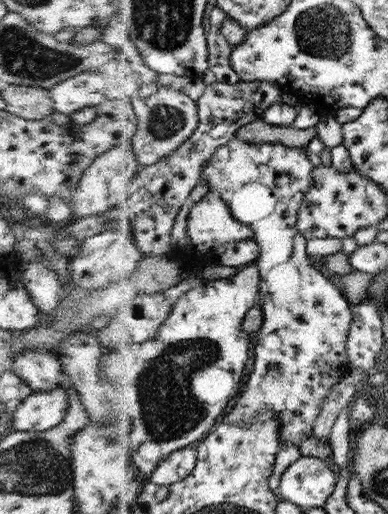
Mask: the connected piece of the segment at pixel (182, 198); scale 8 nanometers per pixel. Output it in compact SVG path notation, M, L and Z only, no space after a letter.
M241 81L237 84L224 82L211 83L206 86L204 93L198 100L201 126L195 134L177 152L161 162L141 170L132 189L130 203L125 200L117 205L110 213L101 216L81 218L66 229L63 234L57 234L54 229L45 225L33 228L31 225L18 228L19 236L27 237L35 243L45 240L52 242L55 237L73 235L82 242L85 238L95 236L109 228L134 228L133 235L139 249L148 257L167 256L171 251L171 232L175 220L185 204L192 202L192 193L203 178L205 164L219 152L221 146L229 144L236 138L236 134L246 124L252 124L263 119L265 111L274 104L281 103L281 96L286 89L275 81Z

